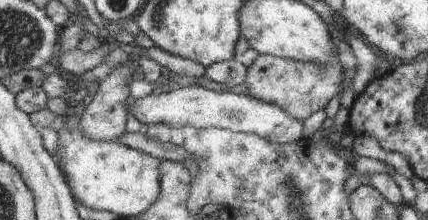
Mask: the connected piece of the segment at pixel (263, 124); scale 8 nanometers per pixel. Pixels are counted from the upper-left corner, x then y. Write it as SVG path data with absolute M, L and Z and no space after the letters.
M177 86L163 93L151 93L139 99L131 99L129 114L139 123L148 126L164 123L177 129L181 127L195 127L195 129L218 127L239 133L254 133L281 145L301 140L303 131L305 131L304 121L291 117L290 113L275 103L265 103L265 101L259 101L255 97L243 94L215 92L204 86Z

